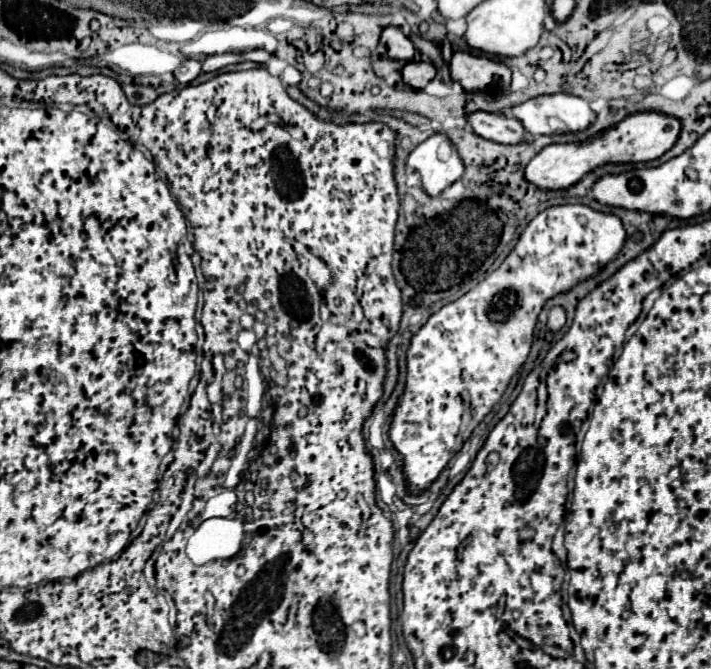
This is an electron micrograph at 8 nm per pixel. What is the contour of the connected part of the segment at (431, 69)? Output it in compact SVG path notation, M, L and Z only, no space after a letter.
M408 61L402 69L404 83L414 89L424 89L428 85L428 81L434 79L434 75L436 75L436 67L432 63L424 63L424 61Z

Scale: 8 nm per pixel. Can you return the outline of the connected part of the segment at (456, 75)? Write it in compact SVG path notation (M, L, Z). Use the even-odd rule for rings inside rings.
M454 51L450 71L452 79L458 81L466 91L478 91L478 87L490 87L496 75L500 77L500 83L508 87L512 77L510 69L504 63L498 63L494 59L480 59L464 51Z

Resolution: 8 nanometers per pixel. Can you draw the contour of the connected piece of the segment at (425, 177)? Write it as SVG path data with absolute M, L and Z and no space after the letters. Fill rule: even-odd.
M436 133L428 137L424 143L420 143L408 155L406 165L420 173L422 187L432 197L440 195L464 173L464 163L456 147L442 133Z

